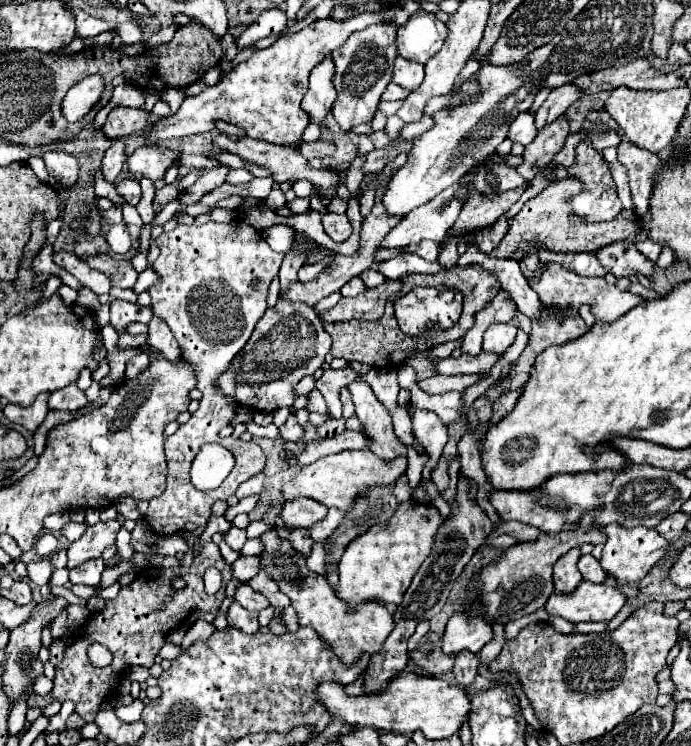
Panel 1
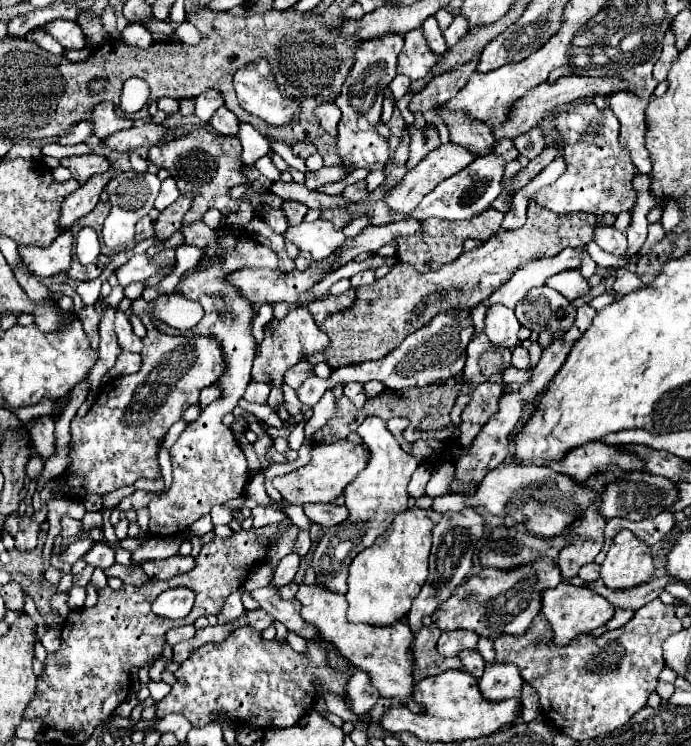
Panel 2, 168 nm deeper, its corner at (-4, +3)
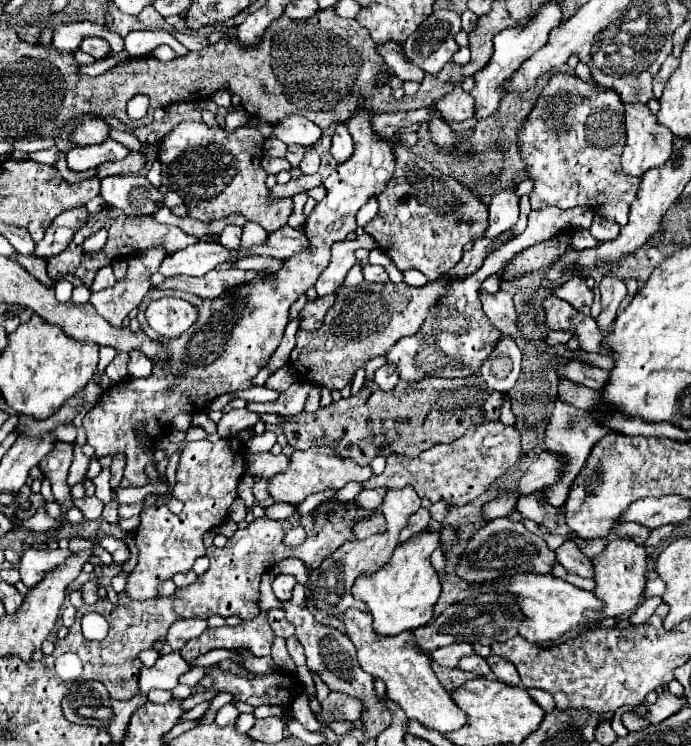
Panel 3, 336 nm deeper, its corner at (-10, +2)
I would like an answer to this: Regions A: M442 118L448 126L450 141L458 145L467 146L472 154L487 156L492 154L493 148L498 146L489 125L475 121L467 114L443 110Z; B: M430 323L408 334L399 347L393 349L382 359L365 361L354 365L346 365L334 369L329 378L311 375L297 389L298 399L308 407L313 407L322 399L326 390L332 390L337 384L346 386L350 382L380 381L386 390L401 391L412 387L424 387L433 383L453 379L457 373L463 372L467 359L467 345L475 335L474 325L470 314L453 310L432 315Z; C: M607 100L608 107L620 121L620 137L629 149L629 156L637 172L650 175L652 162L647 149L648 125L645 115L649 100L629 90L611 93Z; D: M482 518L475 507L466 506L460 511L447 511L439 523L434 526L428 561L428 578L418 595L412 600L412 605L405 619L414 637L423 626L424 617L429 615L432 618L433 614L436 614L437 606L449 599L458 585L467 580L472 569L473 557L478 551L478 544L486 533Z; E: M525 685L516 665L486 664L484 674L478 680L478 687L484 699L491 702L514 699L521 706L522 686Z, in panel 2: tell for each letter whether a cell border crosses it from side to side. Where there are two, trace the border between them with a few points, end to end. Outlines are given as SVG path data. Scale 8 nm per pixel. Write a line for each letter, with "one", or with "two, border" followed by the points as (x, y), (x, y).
A: one
B: one
C: one
D: one
E: one

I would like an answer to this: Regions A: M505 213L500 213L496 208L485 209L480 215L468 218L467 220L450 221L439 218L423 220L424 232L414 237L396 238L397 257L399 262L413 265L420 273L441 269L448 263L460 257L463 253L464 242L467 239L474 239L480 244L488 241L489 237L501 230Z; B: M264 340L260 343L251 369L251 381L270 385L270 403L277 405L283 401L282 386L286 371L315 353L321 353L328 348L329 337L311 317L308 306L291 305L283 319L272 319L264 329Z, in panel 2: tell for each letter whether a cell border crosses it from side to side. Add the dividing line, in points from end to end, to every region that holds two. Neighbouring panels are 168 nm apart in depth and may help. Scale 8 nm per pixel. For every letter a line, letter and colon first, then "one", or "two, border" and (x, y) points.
A: one
B: one

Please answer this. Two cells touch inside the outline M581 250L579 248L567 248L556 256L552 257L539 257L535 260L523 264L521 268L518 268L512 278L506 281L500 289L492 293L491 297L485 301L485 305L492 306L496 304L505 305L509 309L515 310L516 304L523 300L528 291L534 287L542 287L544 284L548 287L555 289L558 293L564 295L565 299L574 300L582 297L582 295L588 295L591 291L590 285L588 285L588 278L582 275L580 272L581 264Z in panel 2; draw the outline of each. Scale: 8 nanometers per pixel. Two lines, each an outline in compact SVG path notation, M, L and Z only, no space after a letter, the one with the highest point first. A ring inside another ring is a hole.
M567 248L557 253L556 256L539 257L523 264L512 275L511 279L492 293L491 297L488 297L485 305L501 304L515 310L516 304L523 300L526 293L534 287L542 287L546 280L556 276L557 273L580 268L580 255L579 248Z
M574 268L550 277L545 281L545 285L564 295L565 299L574 300L590 293L588 280L582 275L580 268Z

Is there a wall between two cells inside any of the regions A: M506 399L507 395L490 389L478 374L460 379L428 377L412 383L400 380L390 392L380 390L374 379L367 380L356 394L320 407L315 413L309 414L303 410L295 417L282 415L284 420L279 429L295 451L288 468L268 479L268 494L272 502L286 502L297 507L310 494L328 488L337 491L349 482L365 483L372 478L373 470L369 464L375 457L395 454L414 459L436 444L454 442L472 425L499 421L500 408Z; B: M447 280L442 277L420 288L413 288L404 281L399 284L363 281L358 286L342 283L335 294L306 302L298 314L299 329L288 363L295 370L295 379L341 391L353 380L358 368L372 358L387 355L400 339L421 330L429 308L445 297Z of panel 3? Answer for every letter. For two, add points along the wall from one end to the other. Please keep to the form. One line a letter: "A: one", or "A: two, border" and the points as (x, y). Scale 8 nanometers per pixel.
A: two, border (295, 450), (321, 443), (342, 457), (368, 465)
B: two, border (335, 294), (333, 304), (325, 312), (323, 322), (320, 325), (310, 330), (299, 329)

